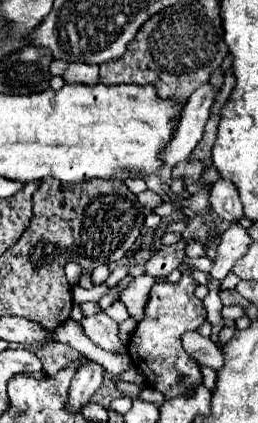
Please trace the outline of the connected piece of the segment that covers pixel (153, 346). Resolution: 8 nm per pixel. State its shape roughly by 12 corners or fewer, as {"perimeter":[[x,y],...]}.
{"perimeter":[[194,267],[152,287],[128,343],[166,399],[202,383],[182,333],[206,321]]}

